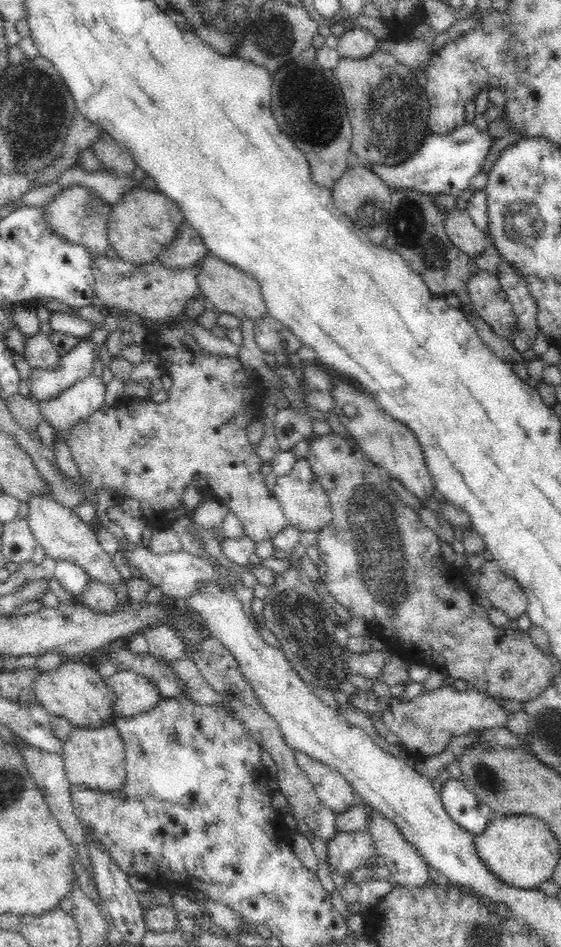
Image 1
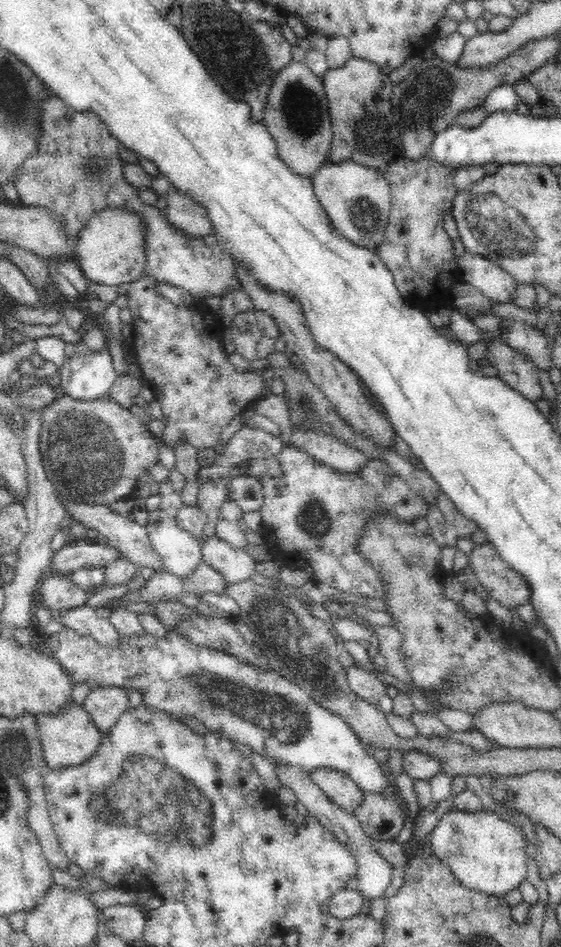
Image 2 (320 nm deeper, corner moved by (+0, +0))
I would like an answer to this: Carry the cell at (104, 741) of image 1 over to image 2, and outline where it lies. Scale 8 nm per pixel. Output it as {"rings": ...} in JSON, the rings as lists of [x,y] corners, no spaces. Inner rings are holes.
{"rings":[[[75,703],[58,714],[36,716],[36,725],[40,731],[45,760],[50,769],[78,766],[98,752],[102,745],[104,733],[92,723],[90,714],[82,705]]]}

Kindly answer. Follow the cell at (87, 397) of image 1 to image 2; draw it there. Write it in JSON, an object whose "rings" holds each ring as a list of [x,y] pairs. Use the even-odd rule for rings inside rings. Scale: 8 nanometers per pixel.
{"rings":[[[78,344],[73,357],[60,369],[62,392],[77,401],[105,398],[118,378],[108,349],[93,351]]]}

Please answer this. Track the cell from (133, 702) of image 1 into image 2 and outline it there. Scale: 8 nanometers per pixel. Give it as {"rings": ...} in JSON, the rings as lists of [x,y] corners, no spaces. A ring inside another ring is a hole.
{"rings":[[[117,687],[93,689],[87,695],[82,706],[90,714],[92,723],[99,727],[99,730],[105,734],[116,725],[122,714],[130,710],[128,690]]]}

